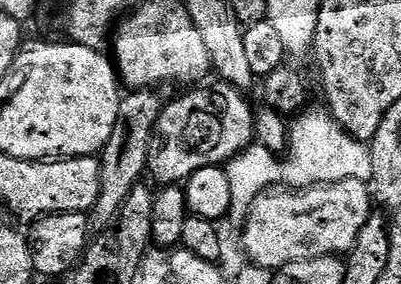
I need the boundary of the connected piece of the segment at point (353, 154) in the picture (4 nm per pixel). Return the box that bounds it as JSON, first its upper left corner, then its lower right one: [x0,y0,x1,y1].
[225,111,373,217]

